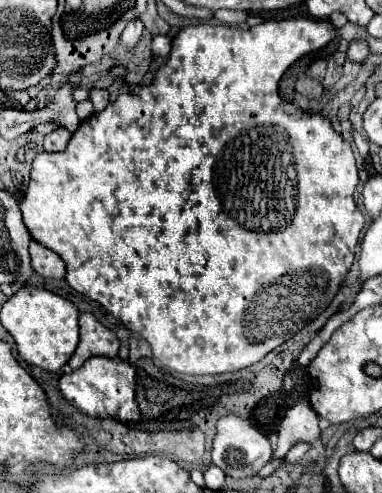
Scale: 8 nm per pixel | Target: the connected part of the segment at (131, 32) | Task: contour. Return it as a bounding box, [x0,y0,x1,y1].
[120,19,143,49]

